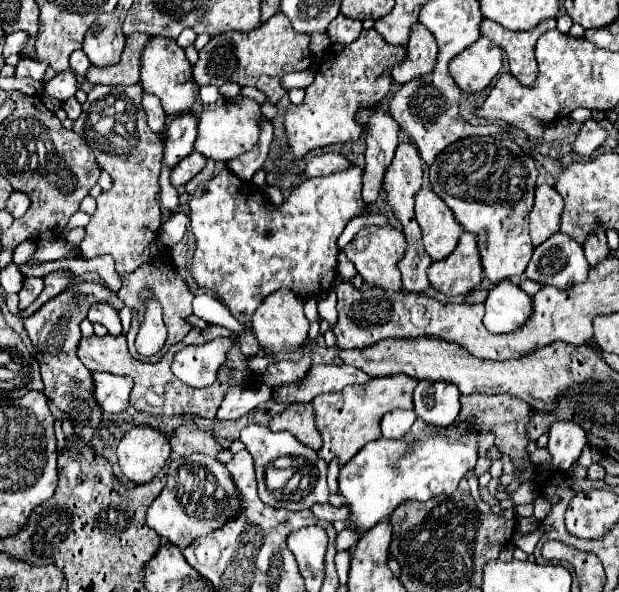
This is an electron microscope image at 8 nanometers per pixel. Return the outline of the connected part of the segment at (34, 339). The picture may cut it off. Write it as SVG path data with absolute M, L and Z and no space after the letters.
M81 283L77 289L71 289L71 291L67 289L59 293L57 297L47 301L37 313L33 313L31 317L23 321L31 337L31 343L37 351L37 361L41 365L41 379L45 383L43 393L47 395L49 401L53 401L59 409L63 409L71 417L77 433L81 435L85 443L91 443L95 431L101 427L103 411L93 399L91 371L75 355L79 339L81 339L79 323L81 319L87 317L87 309L93 303L109 301L109 297L111 297L111 291L107 287L97 285L97 283Z

